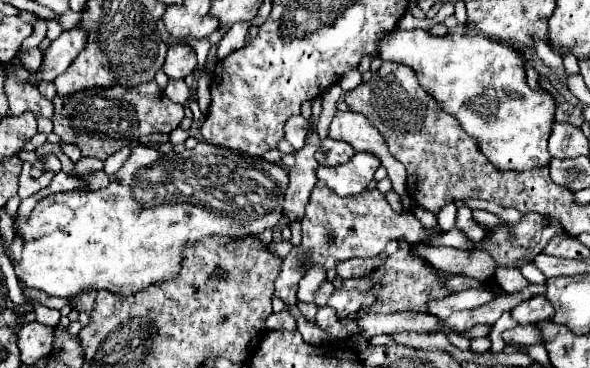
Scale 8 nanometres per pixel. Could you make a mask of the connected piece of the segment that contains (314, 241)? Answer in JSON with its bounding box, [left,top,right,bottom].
[276,181,430,305]

